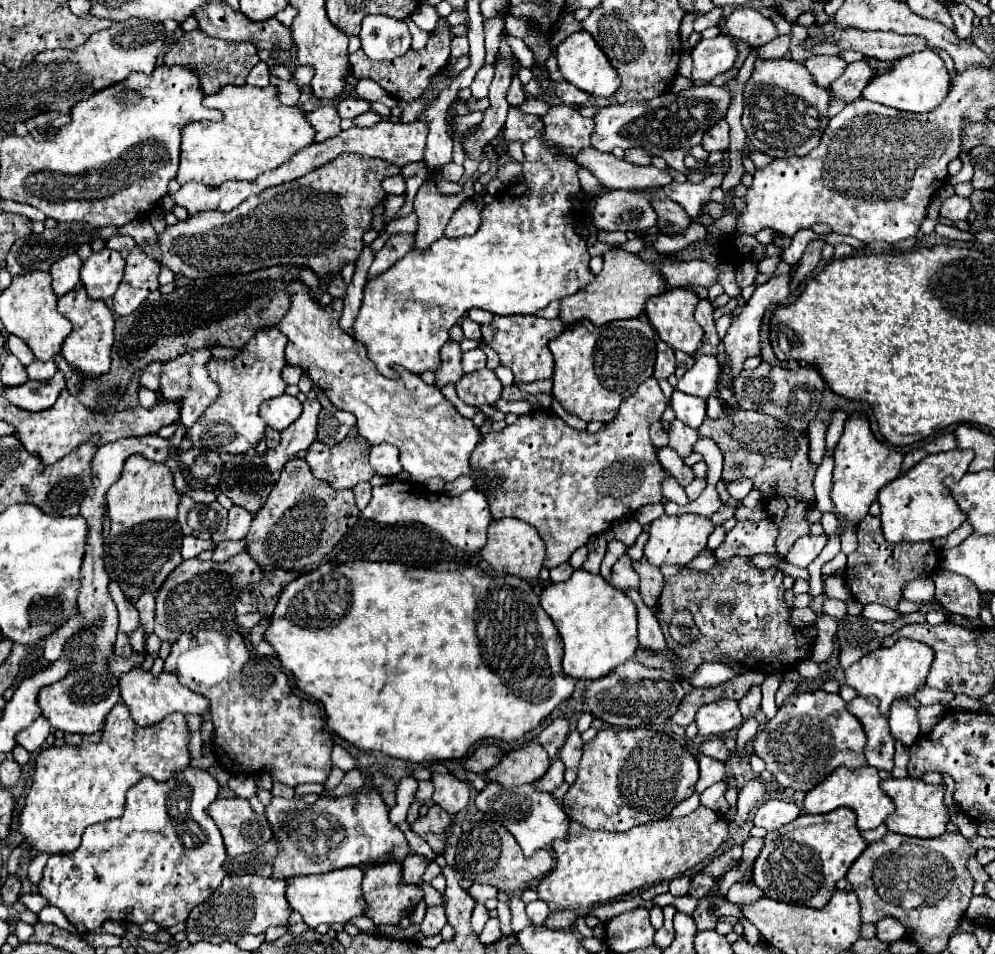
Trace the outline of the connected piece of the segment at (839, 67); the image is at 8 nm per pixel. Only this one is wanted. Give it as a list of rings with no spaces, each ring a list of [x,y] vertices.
[[[828,55],[810,57],[810,59],[806,59],[804,65],[810,71],[814,83],[818,87],[824,87],[824,89],[828,89],[830,83],[834,79],[838,79],[844,73],[844,69],[846,69],[846,61],[840,59],[838,55],[832,55],[832,57],[828,57]]]

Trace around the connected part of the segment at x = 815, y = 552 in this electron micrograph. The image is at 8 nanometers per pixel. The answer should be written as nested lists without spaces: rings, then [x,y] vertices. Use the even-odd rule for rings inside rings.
[[[806,535],[806,537],[800,537],[792,545],[792,549],[784,557],[784,561],[792,563],[796,567],[808,567],[820,555],[820,551],[824,549],[826,543],[828,543],[828,535],[818,535],[818,537]]]

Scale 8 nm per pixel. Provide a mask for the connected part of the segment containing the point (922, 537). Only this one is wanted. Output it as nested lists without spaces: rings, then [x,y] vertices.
[[[948,451],[924,457],[918,465],[914,465],[908,473],[900,475],[898,479],[886,483],[880,493],[878,501],[882,507],[882,531],[890,543],[904,543],[904,541],[932,541],[938,537],[950,535],[966,521],[966,513],[958,507],[956,499],[952,497],[946,479],[952,481],[962,479],[968,473],[968,465],[974,459],[974,451]]]

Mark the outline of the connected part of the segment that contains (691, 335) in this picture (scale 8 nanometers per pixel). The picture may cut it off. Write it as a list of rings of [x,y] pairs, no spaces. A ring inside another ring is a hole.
[[[676,287],[676,289],[668,289],[660,295],[654,295],[646,301],[646,315],[650,319],[650,325],[656,329],[658,337],[668,343],[672,349],[684,351],[684,353],[696,353],[696,349],[700,347],[702,339],[704,339],[704,331],[702,327],[694,321],[694,309],[698,303],[698,295],[694,289],[688,287]]]

